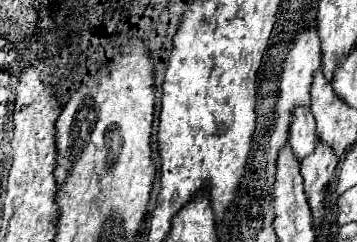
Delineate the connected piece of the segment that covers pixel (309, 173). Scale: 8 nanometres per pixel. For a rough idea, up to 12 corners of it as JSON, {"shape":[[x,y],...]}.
{"shape":[[322,140],[302,160],[304,190],[320,222],[338,156]]}

